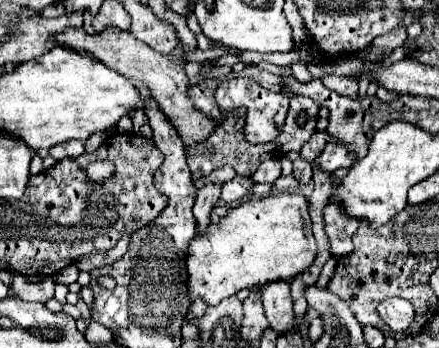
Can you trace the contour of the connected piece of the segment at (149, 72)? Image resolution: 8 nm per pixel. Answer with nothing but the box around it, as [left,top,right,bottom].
[55,27,215,145]

